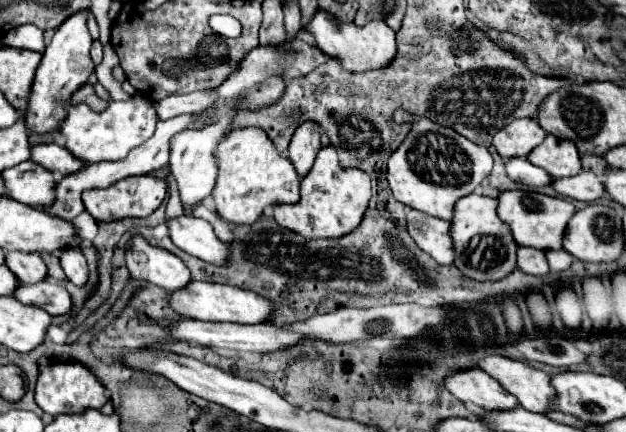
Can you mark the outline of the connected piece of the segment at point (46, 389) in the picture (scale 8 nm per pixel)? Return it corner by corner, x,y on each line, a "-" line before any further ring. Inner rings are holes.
53,363
37,379
35,403
49,415
83,413
87,409
101,409
107,403
105,387
99,379
81,363

